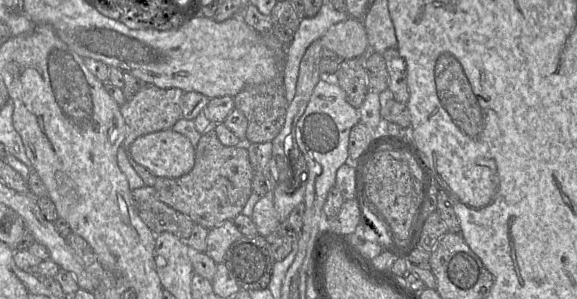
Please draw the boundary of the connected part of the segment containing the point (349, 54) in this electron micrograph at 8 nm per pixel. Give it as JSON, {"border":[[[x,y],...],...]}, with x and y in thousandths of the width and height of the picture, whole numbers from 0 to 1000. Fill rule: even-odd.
{"border":[[[607,57],[575,84],[555,127],[560,161],[594,197],[631,187],[640,174],[634,97],[626,67]]]}

